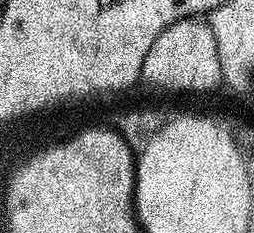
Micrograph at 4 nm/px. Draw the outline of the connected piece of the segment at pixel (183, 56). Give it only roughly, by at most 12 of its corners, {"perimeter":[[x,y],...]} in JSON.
{"perimeter":[[195,16],[153,40],[142,77],[163,90],[220,85],[211,26]]}

